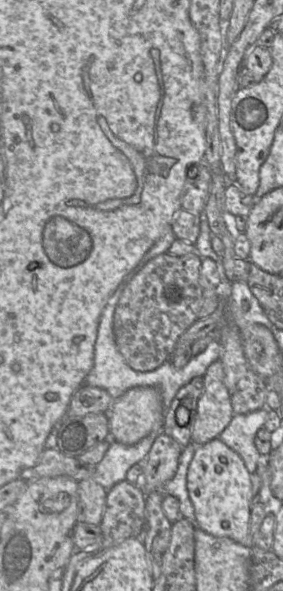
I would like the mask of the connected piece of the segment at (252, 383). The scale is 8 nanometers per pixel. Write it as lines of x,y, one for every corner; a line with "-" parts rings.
248,369
238,381
236,390
230,394
231,406
234,414
248,414
266,406
267,387
265,382
252,369

